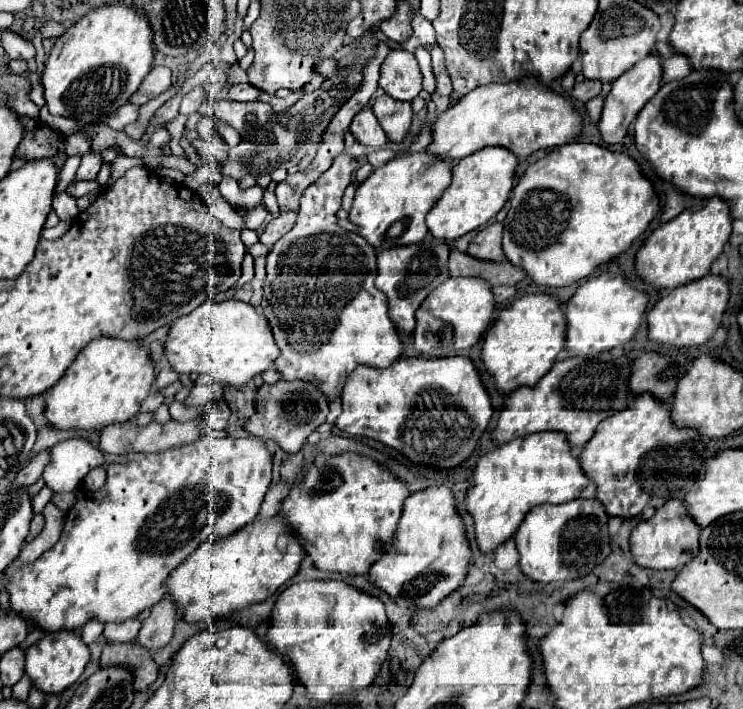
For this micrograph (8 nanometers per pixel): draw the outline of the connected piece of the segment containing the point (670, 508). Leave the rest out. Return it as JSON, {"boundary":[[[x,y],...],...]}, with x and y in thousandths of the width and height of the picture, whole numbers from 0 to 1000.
{"boundary":[[[903,704],[882,721],[876,732],[865,732],[849,752],[849,780],[855,794],[873,803],[917,803],[941,780],[943,743],[935,740],[917,704]]]}

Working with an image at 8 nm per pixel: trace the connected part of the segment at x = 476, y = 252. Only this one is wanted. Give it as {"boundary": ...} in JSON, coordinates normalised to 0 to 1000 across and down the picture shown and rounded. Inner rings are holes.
{"boundary":[[[661,315],[650,320],[631,343],[629,357],[642,362],[642,365],[655,365],[655,368],[674,368],[677,365],[677,317],[674,315]]]}

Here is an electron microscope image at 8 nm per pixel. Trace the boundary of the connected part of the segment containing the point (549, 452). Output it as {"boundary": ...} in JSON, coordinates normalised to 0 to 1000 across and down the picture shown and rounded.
{"boundary":[[[731,608],[699,616],[682,628],[666,630],[664,636],[645,645],[637,681],[629,693],[629,721],[639,732],[639,755],[645,774],[661,780],[672,766],[690,757],[707,726],[731,709],[760,709],[782,698],[795,681],[790,667],[779,656],[779,645],[771,642],[769,625],[760,611]]]}

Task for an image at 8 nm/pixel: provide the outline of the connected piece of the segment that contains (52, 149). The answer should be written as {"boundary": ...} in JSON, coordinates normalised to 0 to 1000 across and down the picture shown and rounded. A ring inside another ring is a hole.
{"boundary":[[[28,165],[31,176],[36,182],[36,190],[26,202],[23,221],[34,224],[58,224],[58,221],[71,221],[77,236],[85,236],[90,219],[87,219],[87,193],[79,190],[77,185],[66,182],[61,173]]]}

